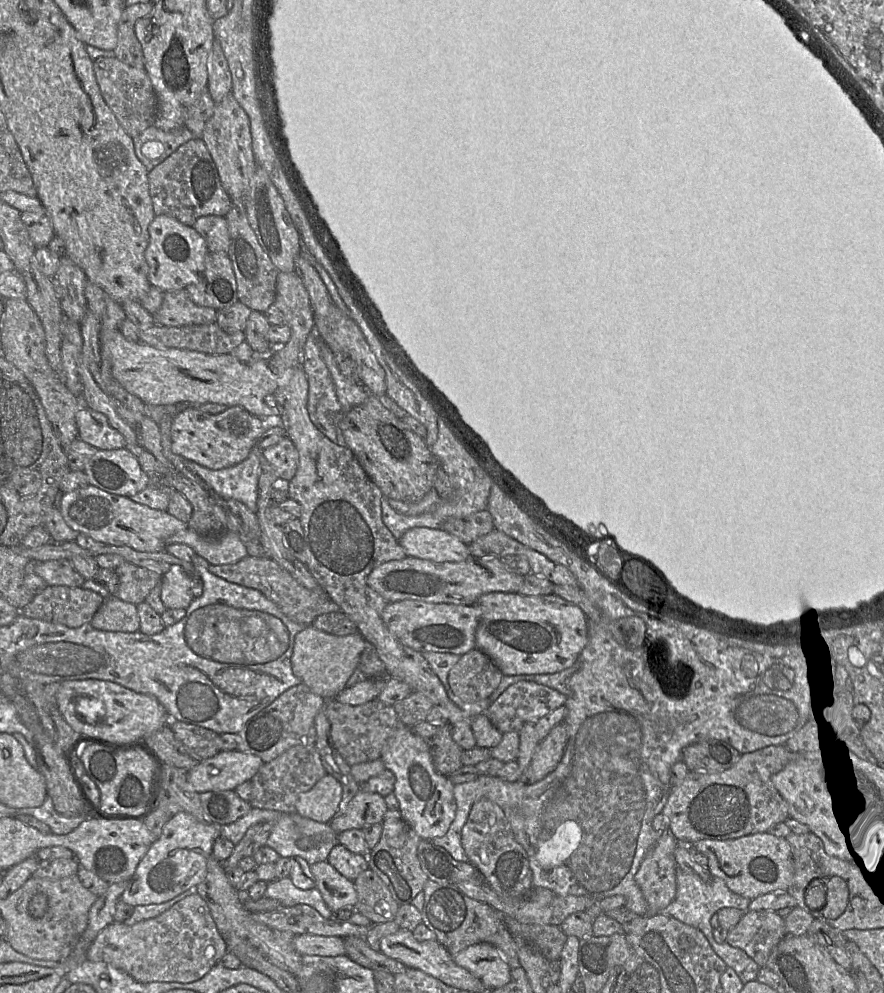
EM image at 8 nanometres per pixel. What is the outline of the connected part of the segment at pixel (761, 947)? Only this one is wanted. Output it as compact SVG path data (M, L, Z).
M748 910L740 921L729 930L726 943L742 949L760 967L765 967L767 960L777 944L787 935L784 916L769 910Z

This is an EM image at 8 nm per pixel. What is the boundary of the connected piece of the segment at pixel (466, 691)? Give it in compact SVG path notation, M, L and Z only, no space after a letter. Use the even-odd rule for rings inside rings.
M474 648L460 656L448 674L453 693L464 702L488 698L499 685L503 674L481 650Z

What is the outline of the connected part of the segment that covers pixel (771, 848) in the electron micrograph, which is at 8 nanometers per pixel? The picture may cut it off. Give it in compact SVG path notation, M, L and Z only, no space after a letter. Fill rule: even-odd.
M769 832L728 840L702 839L692 845L707 857L712 877L722 879L732 892L750 900L771 892L787 891L792 882L791 847L785 838Z

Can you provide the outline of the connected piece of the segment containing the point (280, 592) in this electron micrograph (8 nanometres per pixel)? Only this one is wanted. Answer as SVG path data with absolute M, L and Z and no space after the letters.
M247 555L238 562L225 565L209 565L209 571L229 582L260 591L277 605L280 611L294 622L311 625L320 614L339 611L339 606L323 590L314 592L300 585L292 575L271 558Z

